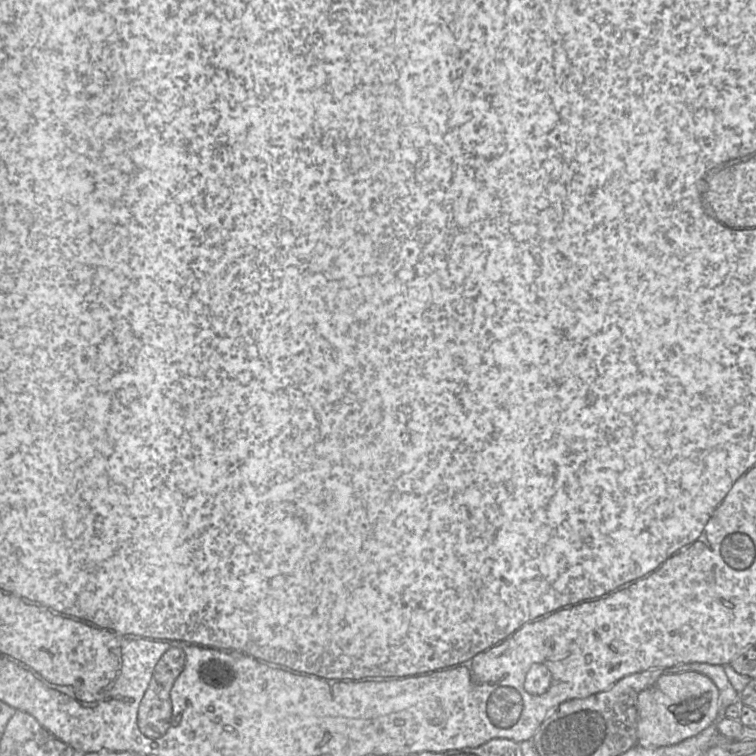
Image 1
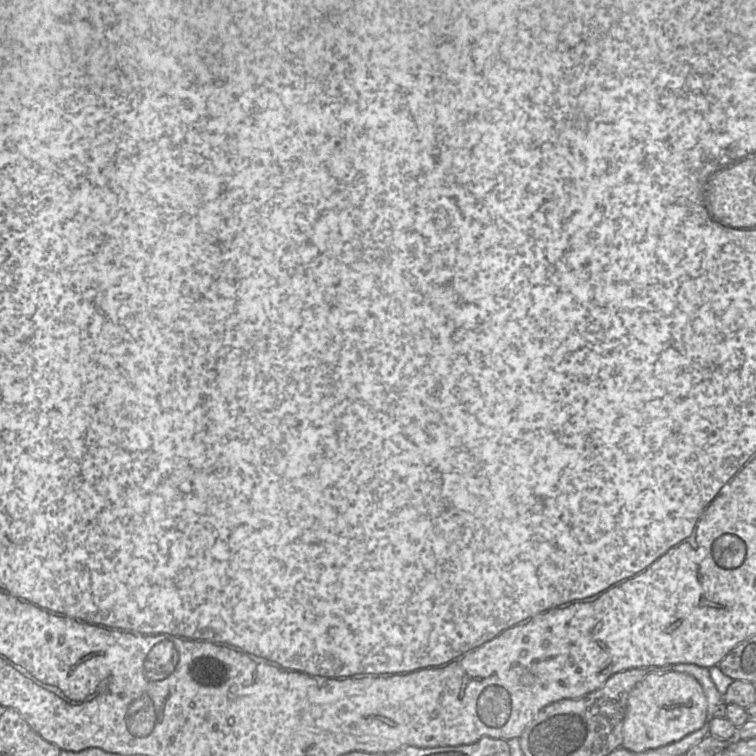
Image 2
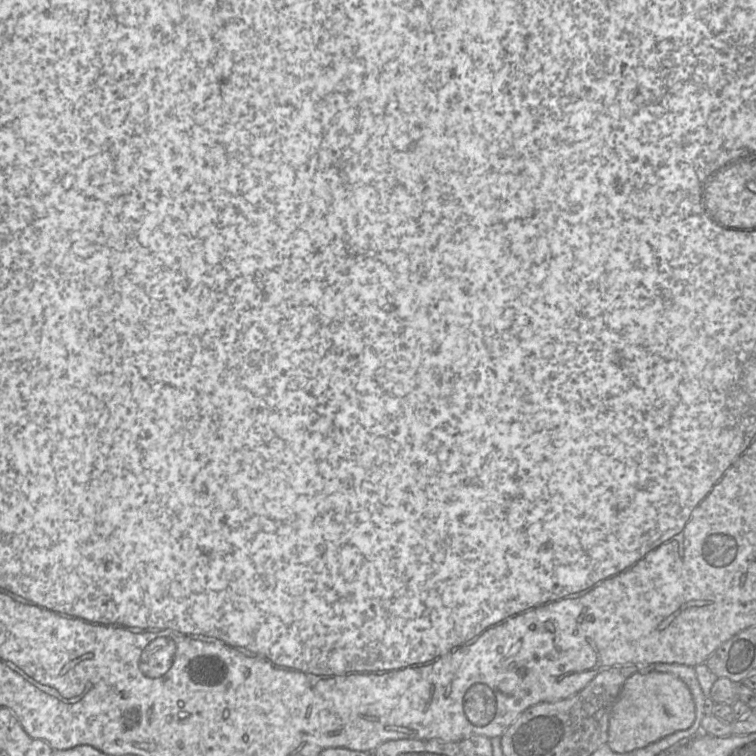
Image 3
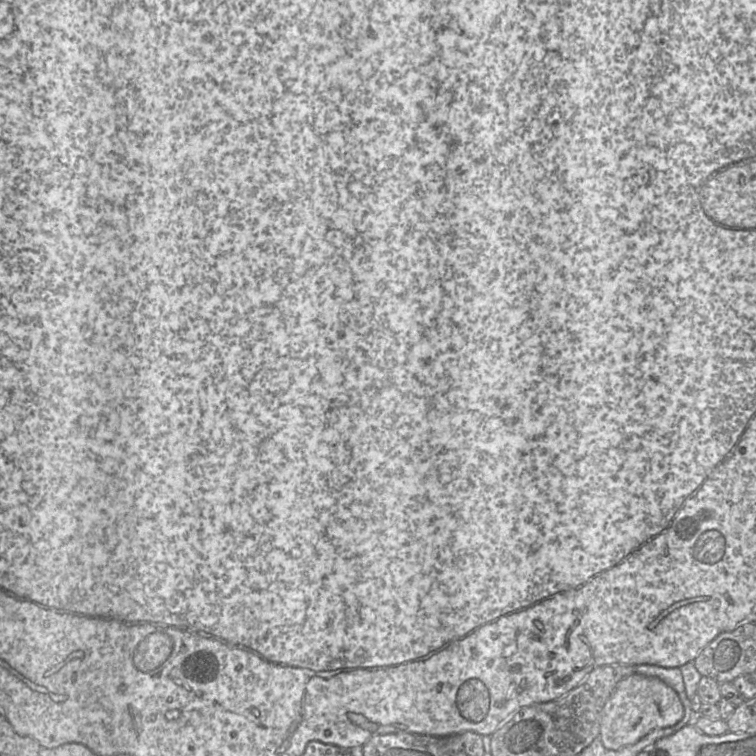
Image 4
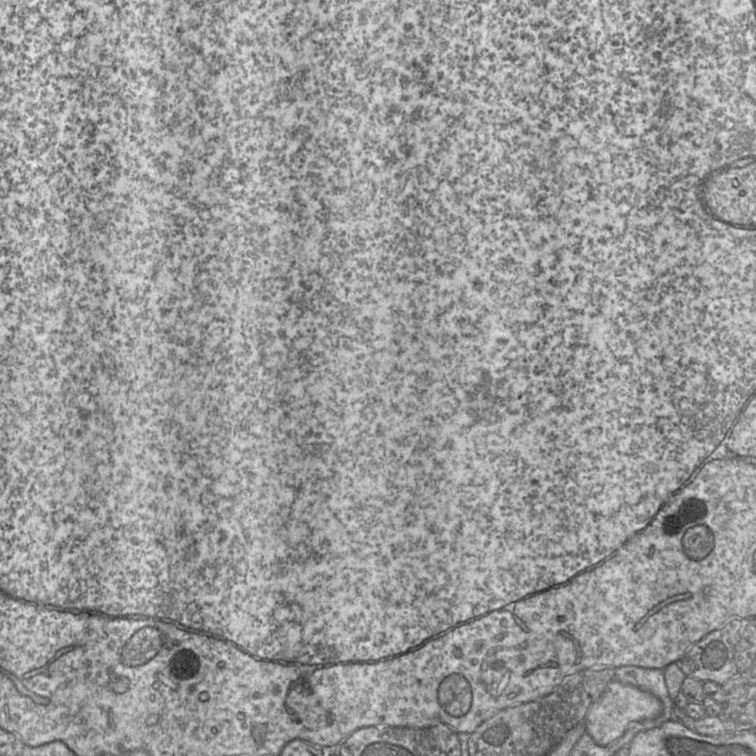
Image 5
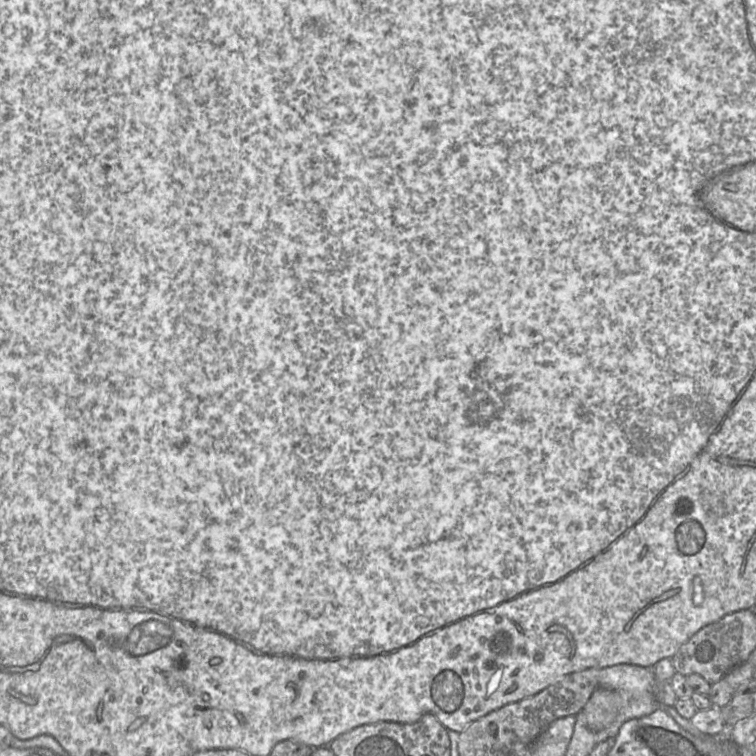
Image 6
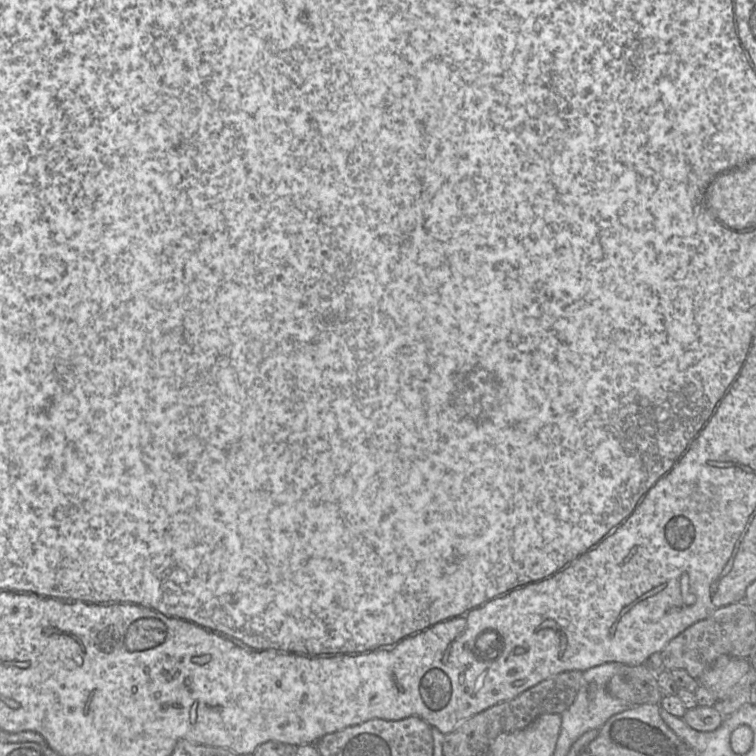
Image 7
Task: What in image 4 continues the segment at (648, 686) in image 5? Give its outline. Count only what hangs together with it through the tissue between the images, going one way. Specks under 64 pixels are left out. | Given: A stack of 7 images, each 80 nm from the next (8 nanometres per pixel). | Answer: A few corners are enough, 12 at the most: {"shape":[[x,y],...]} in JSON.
{"shape":[[633,666],[633,673],[656,677],[674,689],[685,708],[681,727],[695,714],[686,695],[679,667]]}

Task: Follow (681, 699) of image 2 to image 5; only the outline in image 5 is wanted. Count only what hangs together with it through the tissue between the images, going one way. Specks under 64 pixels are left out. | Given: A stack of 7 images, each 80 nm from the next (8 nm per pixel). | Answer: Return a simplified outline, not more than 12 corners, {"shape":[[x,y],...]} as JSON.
{"shape":[[618,680],[608,683],[584,718],[601,746],[633,722],[655,717],[662,702]]}

